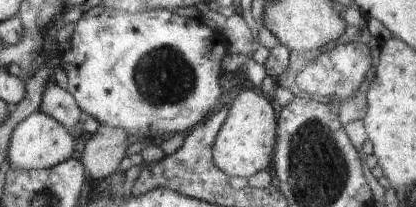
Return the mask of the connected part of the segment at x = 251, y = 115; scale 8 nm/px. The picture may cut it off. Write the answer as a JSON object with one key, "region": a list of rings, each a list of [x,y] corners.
{"region":[[[252,89],[240,91],[228,109],[228,117],[222,124],[214,147],[213,161],[229,177],[251,177],[258,171],[266,169],[276,151],[276,130],[278,115],[266,96],[255,93]]]}

